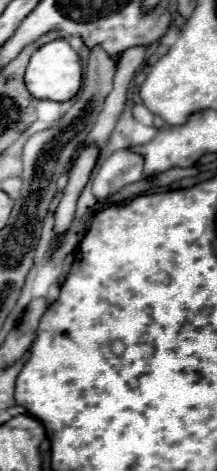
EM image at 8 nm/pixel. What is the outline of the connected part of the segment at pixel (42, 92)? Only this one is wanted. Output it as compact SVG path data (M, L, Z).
M64 38L52 40L32 54L26 68L26 88L34 98L66 102L80 90L80 84L82 84L82 64L78 54L68 44L68 40Z

